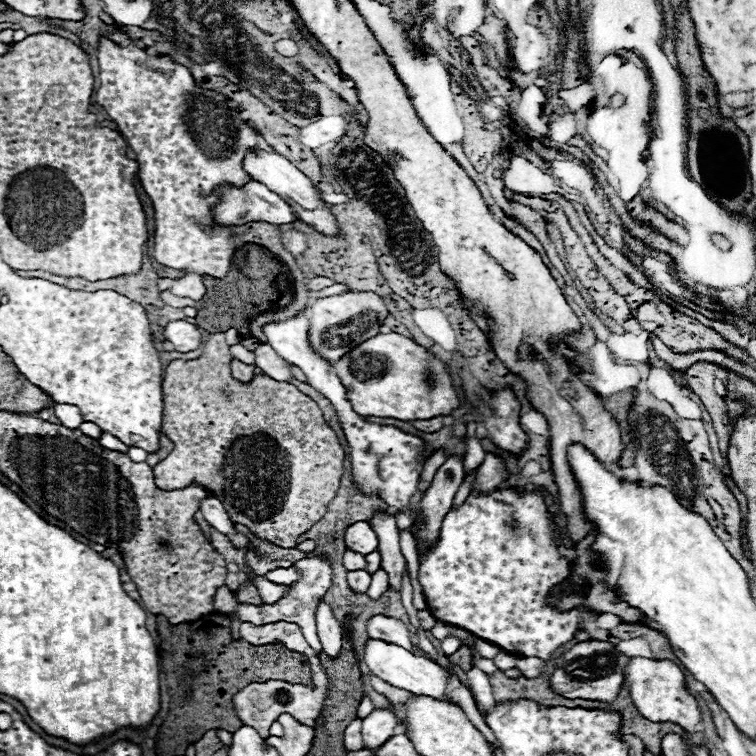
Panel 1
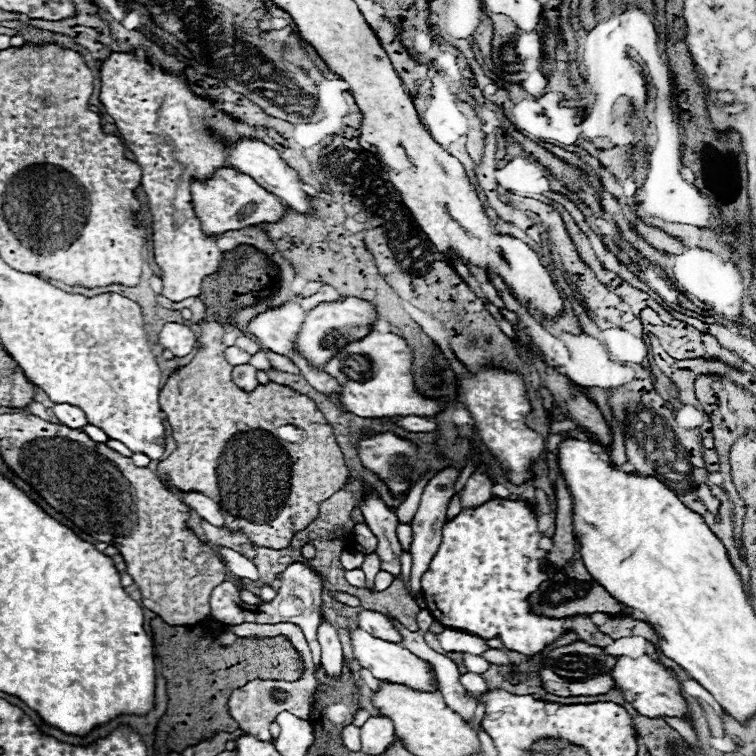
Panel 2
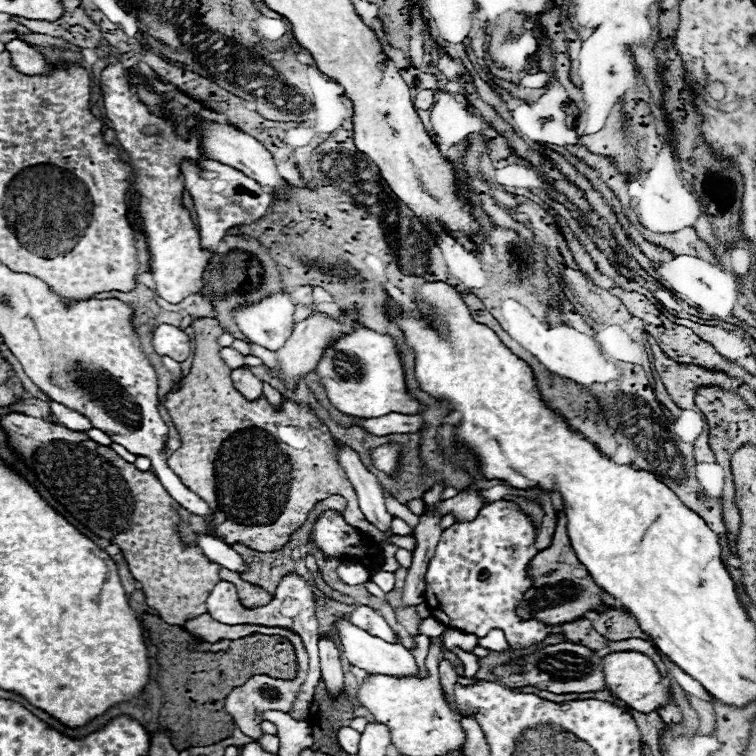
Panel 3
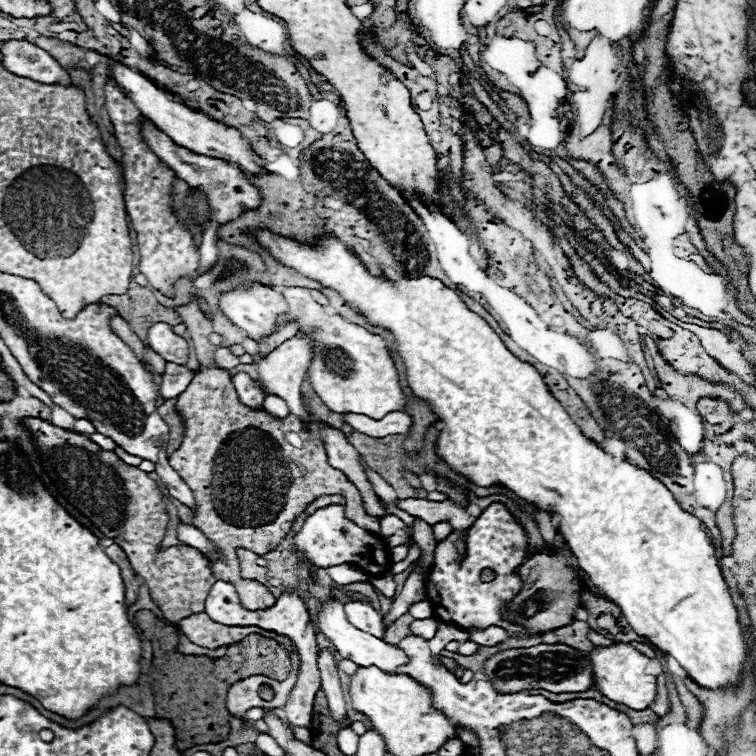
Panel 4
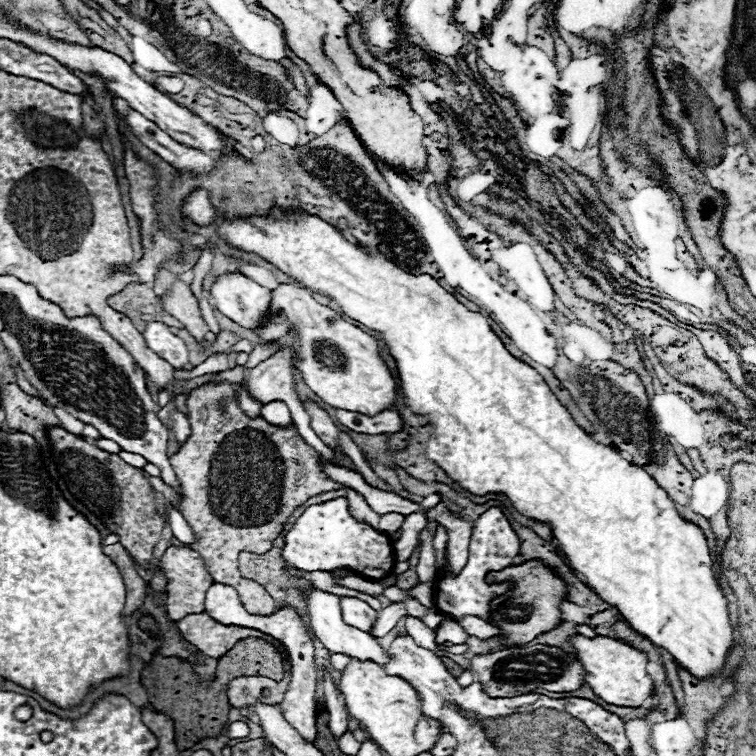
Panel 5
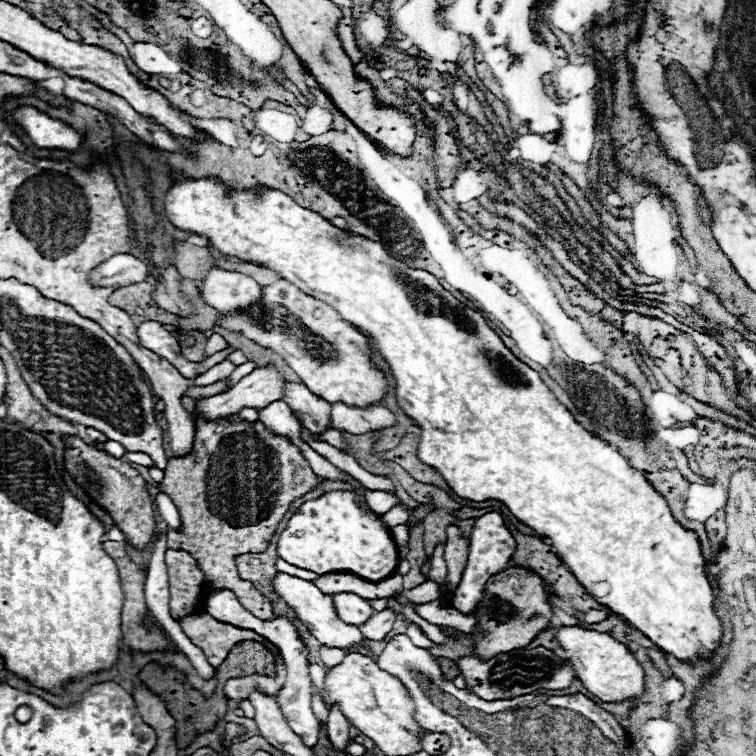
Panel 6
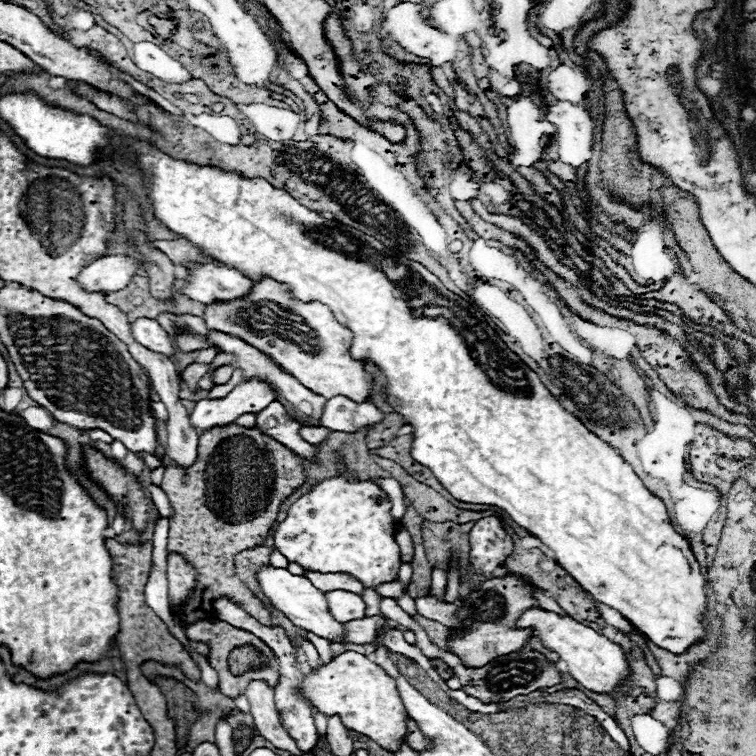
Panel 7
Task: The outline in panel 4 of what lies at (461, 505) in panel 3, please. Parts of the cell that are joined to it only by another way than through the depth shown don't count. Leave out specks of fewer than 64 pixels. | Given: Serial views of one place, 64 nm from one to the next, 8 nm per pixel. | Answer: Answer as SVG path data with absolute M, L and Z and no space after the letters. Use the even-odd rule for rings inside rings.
M396 498L396 506L410 516L418 516L428 524L438 524L438 522L448 522L452 530L468 530L474 524L474 516L468 516L464 508L460 508L452 500L442 500L442 502L428 502L428 500L416 500L416 498L406 498L400 500Z

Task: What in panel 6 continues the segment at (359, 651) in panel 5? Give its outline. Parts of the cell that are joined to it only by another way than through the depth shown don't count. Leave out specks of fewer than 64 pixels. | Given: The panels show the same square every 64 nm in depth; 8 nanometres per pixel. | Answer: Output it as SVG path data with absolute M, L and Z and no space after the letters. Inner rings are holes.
M278 572L274 576L274 580L272 580L272 588L286 602L286 606L294 612L294 618L298 622L302 622L308 628L308 632L316 640L320 640L322 644L332 646L332 648L344 648L344 646L352 646L352 644L362 644L364 642L364 638L362 638L362 634L360 634L360 630L356 626L344 624L336 616L336 610L334 610L334 604L332 604L332 596L330 594L322 594L310 580L302 580L298 576L290 576L290 574Z

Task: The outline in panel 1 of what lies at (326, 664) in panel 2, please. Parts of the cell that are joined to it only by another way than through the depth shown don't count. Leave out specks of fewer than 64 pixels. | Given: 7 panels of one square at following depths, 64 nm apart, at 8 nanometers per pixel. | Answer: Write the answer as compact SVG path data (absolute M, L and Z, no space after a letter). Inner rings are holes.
M320 602L316 610L316 626L318 626L318 638L322 642L322 650L334 660L340 656L342 650L342 628L338 620L334 618L328 604Z

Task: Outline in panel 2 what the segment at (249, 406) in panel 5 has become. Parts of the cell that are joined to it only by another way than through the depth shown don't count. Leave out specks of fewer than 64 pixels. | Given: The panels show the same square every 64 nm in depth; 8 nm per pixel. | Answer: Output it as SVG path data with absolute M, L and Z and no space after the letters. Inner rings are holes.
M236 366L232 370L232 378L234 378L234 384L238 388L242 388L244 392L252 392L258 386L256 368L254 366Z

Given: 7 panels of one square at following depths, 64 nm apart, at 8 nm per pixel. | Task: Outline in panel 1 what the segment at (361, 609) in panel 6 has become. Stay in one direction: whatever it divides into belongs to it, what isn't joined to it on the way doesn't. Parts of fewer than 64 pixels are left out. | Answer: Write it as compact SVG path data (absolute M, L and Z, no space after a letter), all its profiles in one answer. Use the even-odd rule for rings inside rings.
M376 614L376 616L368 618L366 630L368 630L368 636L372 636L376 640L388 640L392 644L400 644L402 648L408 648L408 650L414 652L412 634L404 626L404 622L400 622L396 618L390 618L390 616L384 616L384 614Z

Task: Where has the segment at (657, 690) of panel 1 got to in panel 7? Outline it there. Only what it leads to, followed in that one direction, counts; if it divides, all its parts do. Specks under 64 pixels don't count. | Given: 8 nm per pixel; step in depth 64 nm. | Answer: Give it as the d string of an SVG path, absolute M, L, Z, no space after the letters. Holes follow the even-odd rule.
M528 608L514 626L532 628L532 636L538 636L546 648L556 652L562 664L566 664L566 672L588 690L594 690L598 694L610 692L624 680L624 676L628 676L628 662L622 648L570 616L560 616L542 608Z

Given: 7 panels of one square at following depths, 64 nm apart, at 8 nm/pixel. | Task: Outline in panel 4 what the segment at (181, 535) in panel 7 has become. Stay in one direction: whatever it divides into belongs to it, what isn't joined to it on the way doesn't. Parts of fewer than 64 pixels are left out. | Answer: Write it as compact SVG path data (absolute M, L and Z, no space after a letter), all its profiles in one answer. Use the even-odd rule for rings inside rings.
M196 302L178 306L176 312L192 336L202 370L178 396L176 406L184 416L184 438L180 448L170 456L170 464L194 494L196 508L192 510L192 524L224 554L220 560L210 560L214 578L234 584L244 608L268 610L276 598L260 582L238 578L236 548L246 548L256 554L274 550L290 532L298 514L324 494L342 494L346 498L348 520L372 528L376 536L380 536L380 520L366 514L358 488L328 464L318 424L312 420L308 434L292 414L284 420L274 420L264 410L250 410L240 404L228 370L210 368L212 354L216 352L216 346L208 340L208 334L214 332L212 322L200 312ZM286 432L296 432L302 438L302 446L292 446L284 436Z

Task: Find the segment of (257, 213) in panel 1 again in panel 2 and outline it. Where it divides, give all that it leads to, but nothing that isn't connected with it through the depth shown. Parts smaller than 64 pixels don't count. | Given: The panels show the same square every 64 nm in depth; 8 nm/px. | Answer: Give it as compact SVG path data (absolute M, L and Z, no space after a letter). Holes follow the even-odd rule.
M232 168L216 170L206 182L192 182L190 192L194 210L202 222L202 232L206 236L222 236L228 230L240 230L264 220L280 220L280 212L286 208L278 196L256 184L250 176Z

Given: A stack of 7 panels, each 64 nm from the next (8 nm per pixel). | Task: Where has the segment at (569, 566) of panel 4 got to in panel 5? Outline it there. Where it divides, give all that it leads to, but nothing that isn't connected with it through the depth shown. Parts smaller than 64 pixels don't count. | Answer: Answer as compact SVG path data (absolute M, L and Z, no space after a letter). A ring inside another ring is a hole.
M532 560L520 566L510 566L500 572L488 574L488 584L500 584L506 580L510 580L514 588L502 596L496 596L490 602L490 624L502 630L500 638L506 646L526 646L538 634L548 632L560 624L560 602L566 600L566 584L558 576L554 576L540 560Z

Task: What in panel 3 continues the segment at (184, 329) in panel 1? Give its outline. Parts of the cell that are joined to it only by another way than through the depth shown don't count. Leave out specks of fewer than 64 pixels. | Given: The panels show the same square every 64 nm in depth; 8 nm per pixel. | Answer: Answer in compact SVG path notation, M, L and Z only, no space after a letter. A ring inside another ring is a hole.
M160 324L152 332L152 346L160 356L170 356L176 362L184 362L190 354L190 340L186 332L172 324Z

